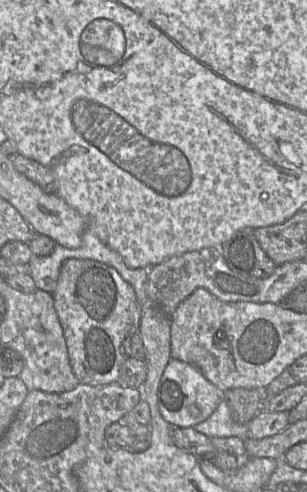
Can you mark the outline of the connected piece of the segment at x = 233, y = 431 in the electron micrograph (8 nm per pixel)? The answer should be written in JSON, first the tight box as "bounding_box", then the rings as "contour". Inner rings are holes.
{"bounding_box":[194,399,248,440],"contour":[[[222,399],[210,417],[195,425],[194,429],[210,438],[238,437],[244,440],[248,438],[248,424],[237,423],[231,408]]]}

